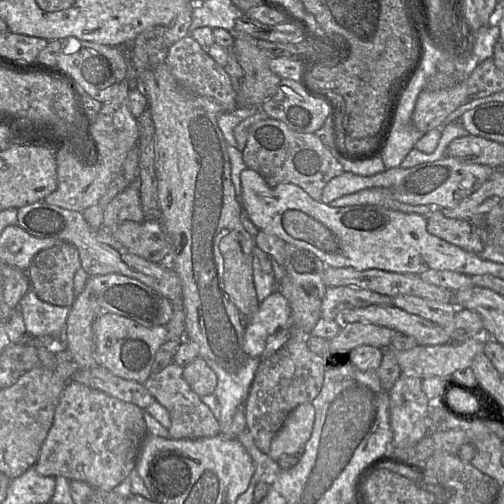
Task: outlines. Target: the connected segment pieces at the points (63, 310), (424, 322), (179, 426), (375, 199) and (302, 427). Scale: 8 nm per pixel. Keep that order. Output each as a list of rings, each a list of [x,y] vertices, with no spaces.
[[[30,288],[21,298],[18,308],[30,337],[49,336],[66,345],[69,307],[45,302]]]
[[[393,305],[345,309],[336,315],[334,320],[340,327],[360,322],[391,328],[400,334],[413,337],[421,346],[446,344],[451,341],[449,334],[440,325]]]
[[[175,362],[167,365],[158,373],[151,374],[143,383],[151,395],[170,414],[171,426],[168,428],[171,439],[197,439],[212,437],[220,433],[218,420],[211,410],[201,401],[183,378],[183,367]]]
[[[386,188],[364,189],[331,201],[328,205],[334,208],[353,205],[380,205],[395,211],[416,213],[422,216],[428,216],[434,210],[429,205],[412,206],[401,203],[394,199],[391,191]]]
[[[302,403],[293,409],[274,436],[268,455],[275,461],[285,454],[294,454],[303,449],[310,439],[315,420],[315,408],[311,403]]]

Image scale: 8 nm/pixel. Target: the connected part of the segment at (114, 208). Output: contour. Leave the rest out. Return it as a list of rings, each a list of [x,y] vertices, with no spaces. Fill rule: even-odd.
[[[139,179],[107,205],[103,215],[103,228],[111,228],[126,220],[138,223],[145,221],[140,202]]]

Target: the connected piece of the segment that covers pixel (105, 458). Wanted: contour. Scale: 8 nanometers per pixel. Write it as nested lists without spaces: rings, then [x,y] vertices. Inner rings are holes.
[[[70,380],[60,397],[35,469],[42,476],[63,476],[69,481],[85,482],[95,490],[113,491],[136,467],[140,446],[147,435],[148,430],[141,408]]]

